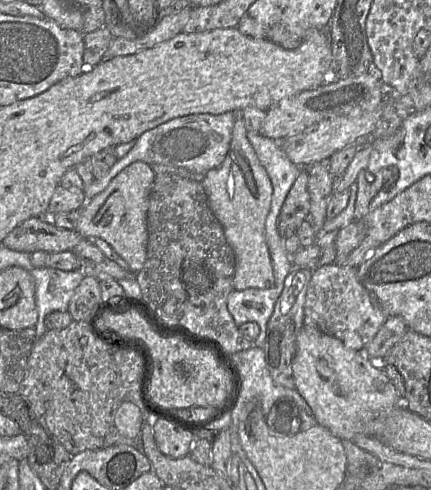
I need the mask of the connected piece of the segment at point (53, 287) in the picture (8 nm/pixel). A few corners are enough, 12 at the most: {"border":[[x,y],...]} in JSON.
{"border":[[33,265],[39,339],[45,318],[67,311],[85,275]]}

